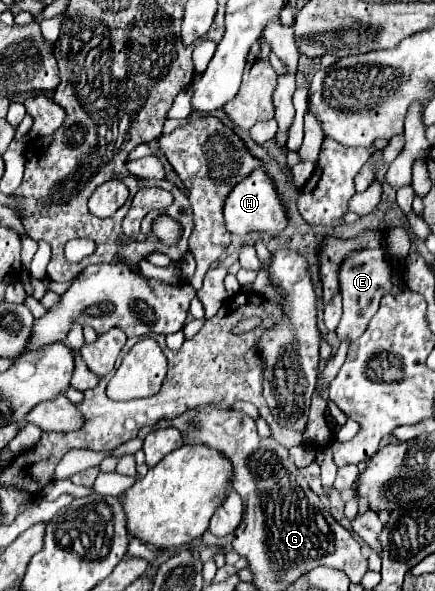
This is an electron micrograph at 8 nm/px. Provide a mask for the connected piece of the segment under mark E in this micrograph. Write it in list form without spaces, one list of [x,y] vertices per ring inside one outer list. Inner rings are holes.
[[[359,250],[355,256],[345,258],[339,268],[339,284],[343,294],[343,316],[337,326],[337,338],[339,342],[355,342],[367,328],[369,320],[375,316],[379,308],[379,300],[385,296],[385,292],[391,290],[391,268],[389,268],[389,256],[385,250]]]

